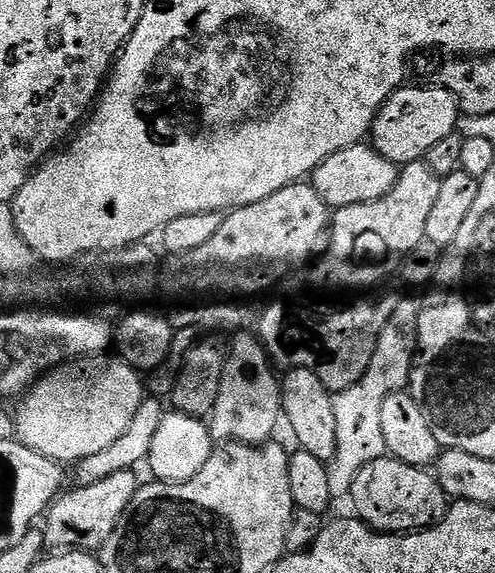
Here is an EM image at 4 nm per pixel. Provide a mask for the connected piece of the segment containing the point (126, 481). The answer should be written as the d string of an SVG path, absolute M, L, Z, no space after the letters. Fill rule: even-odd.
M134 470L121 471L93 485L76 486L75 491L64 490L45 512L47 527L43 531L44 544L51 549L98 552L105 541L113 537L113 529L117 529L121 513L125 513L129 501L133 501L137 486L135 474Z

